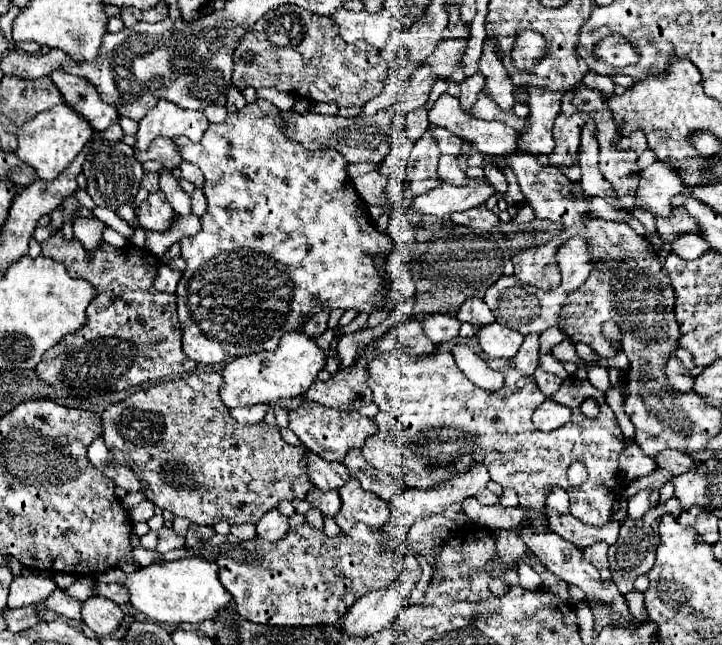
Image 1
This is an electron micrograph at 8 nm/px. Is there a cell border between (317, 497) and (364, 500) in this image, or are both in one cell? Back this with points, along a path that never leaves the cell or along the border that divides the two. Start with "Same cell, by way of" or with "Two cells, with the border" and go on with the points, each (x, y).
Two cells, with the border (334, 517), (337, 515), (337, 512), (339, 512), (342, 504), (338, 490)

